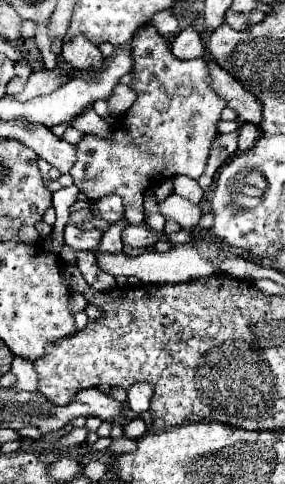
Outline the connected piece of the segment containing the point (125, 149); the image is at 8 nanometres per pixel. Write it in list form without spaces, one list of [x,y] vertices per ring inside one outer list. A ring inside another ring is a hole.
[[[147,24],[145,30],[137,34],[131,42],[133,50],[133,84],[131,88],[137,92],[135,104],[127,110],[125,120],[121,120],[113,132],[111,140],[103,140],[97,136],[87,134],[79,144],[77,144],[77,162],[71,168],[71,176],[75,180],[75,186],[89,198],[97,200],[109,194],[117,194],[123,198],[125,204],[125,220],[129,224],[141,224],[143,222],[143,194],[147,188],[152,188],[161,184],[161,180],[167,180],[177,174],[185,174],[193,180],[197,180],[205,166],[207,158],[211,152],[211,146],[215,138],[219,136],[219,122],[221,122],[221,112],[227,106],[227,102],[213,90],[209,84],[209,68],[203,58],[195,60],[177,60],[173,58],[169,46],[157,36],[157,30]]]

